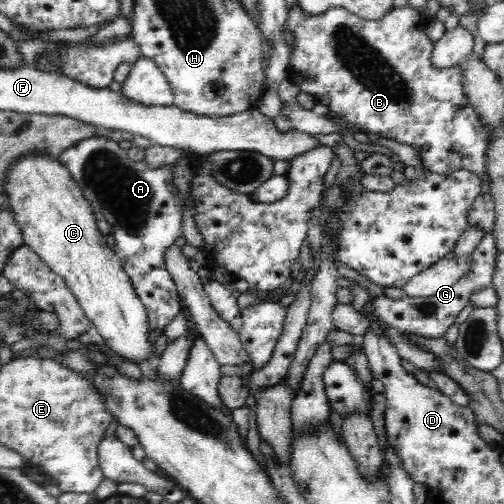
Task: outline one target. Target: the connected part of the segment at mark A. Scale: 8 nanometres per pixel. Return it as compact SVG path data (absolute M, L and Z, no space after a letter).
M99 134L81 140L74 146L63 150L59 160L65 164L66 169L76 179L82 194L88 199L93 210L100 211L108 224L112 226L109 237L111 247L115 255L122 261L122 268L130 277L130 284L134 287L138 300L142 301L142 306L146 307L147 332L160 330L162 334L165 326L179 314L178 298L180 294L163 261L164 252L175 244L177 238L183 236L182 210L178 206L178 199L174 195L176 187L172 183L174 182L173 166L151 168L144 161L133 162L127 155L126 149L122 149L115 140Z

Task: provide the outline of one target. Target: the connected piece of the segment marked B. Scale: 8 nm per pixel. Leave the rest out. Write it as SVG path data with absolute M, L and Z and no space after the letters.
M294 3L287 10L288 29L293 36L293 49L289 58L289 73L287 78L292 84L298 87L299 92L306 92L312 95L318 103L323 104L325 108L334 112L336 115L344 116L346 122L354 124L358 128L363 128L367 132L379 134L381 137L395 140L403 145L411 146L415 152L418 152L420 161L424 169L436 173L444 174L448 171L464 169L477 174L482 179L481 192L476 198L475 205L469 210L467 226L474 228L482 228L485 234L491 234L494 230L494 199L490 193L490 177L486 174L486 146L487 132L483 128L482 121L478 120L474 108L470 108L467 104L466 96L463 96L461 78L459 78L459 66L451 66L450 68L434 68L430 63L430 56L434 48L434 41L426 35L426 27L428 18L423 17L414 7L407 4L405 7L392 6L387 14L380 19L362 19L361 16L354 15L353 12L343 9L342 7L332 8L328 13L322 14L320 17L306 17L298 3Z

